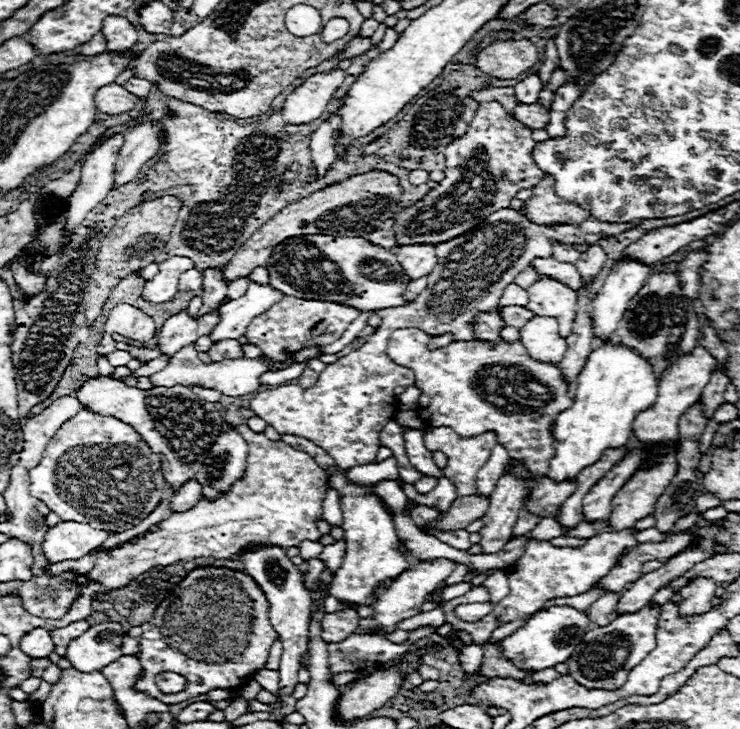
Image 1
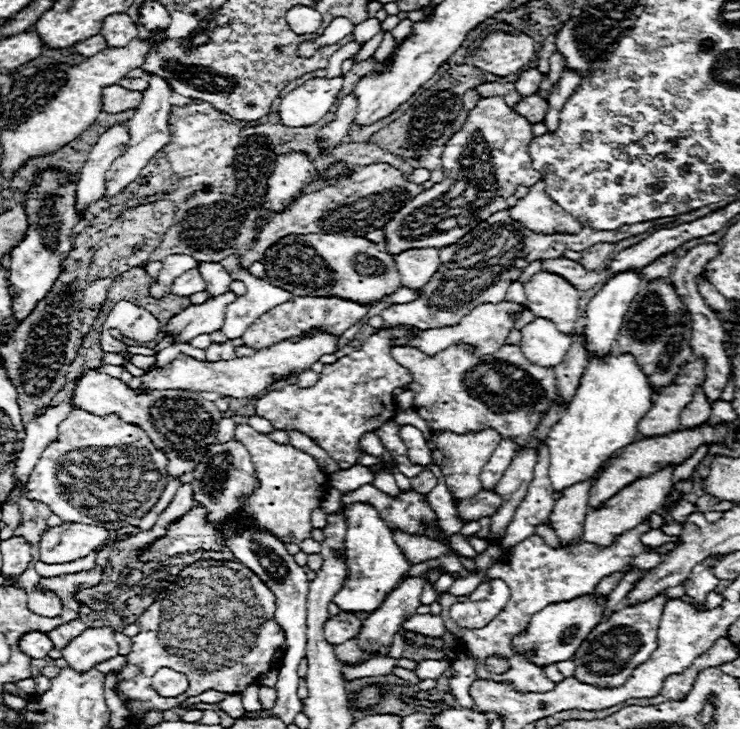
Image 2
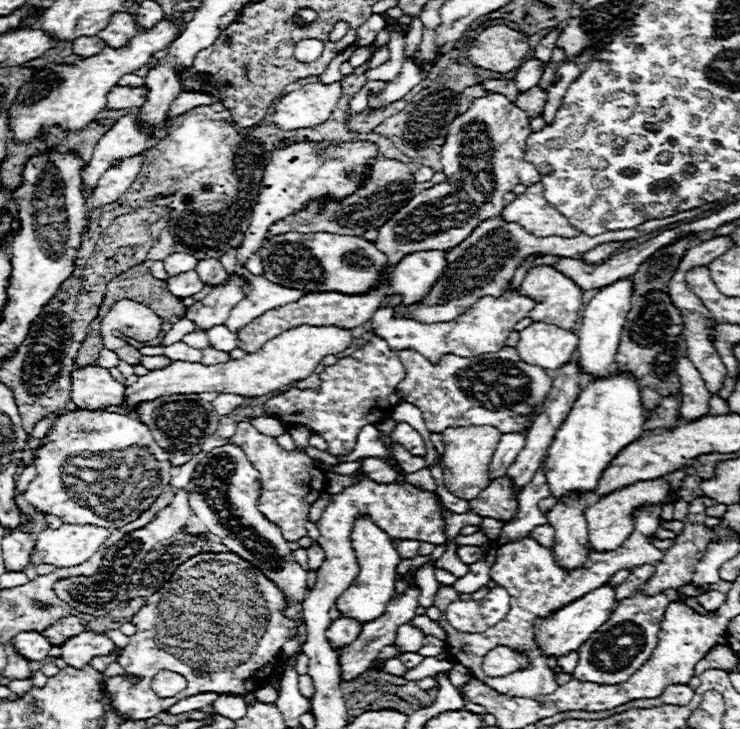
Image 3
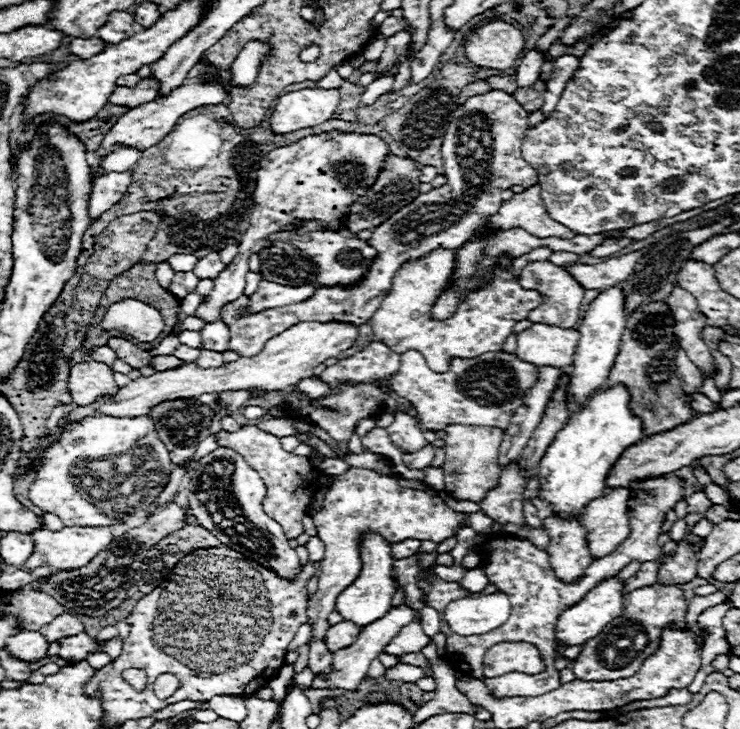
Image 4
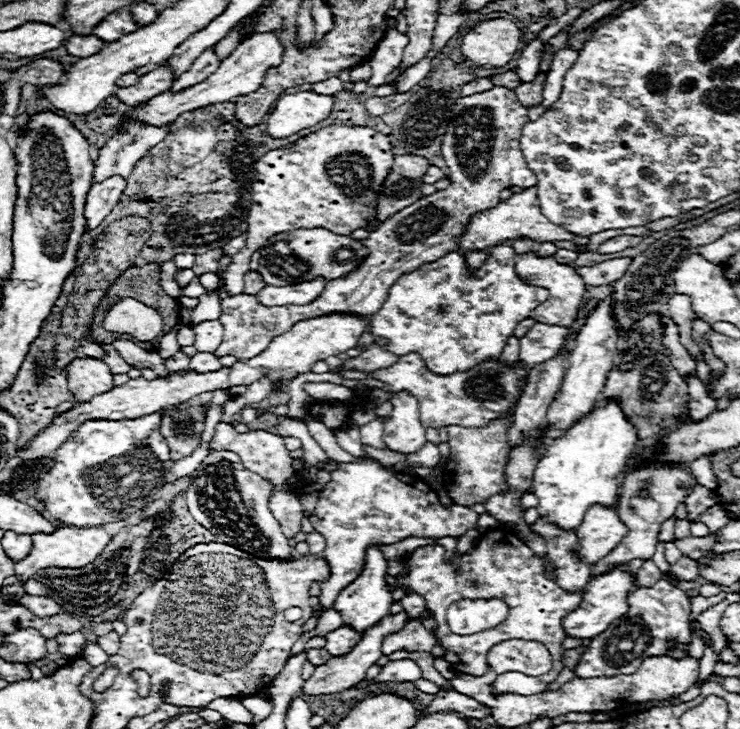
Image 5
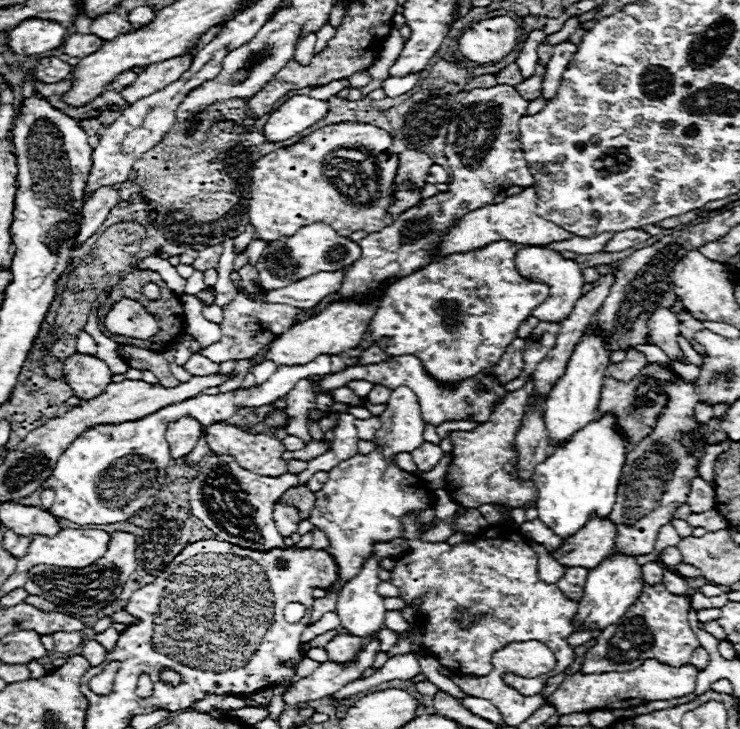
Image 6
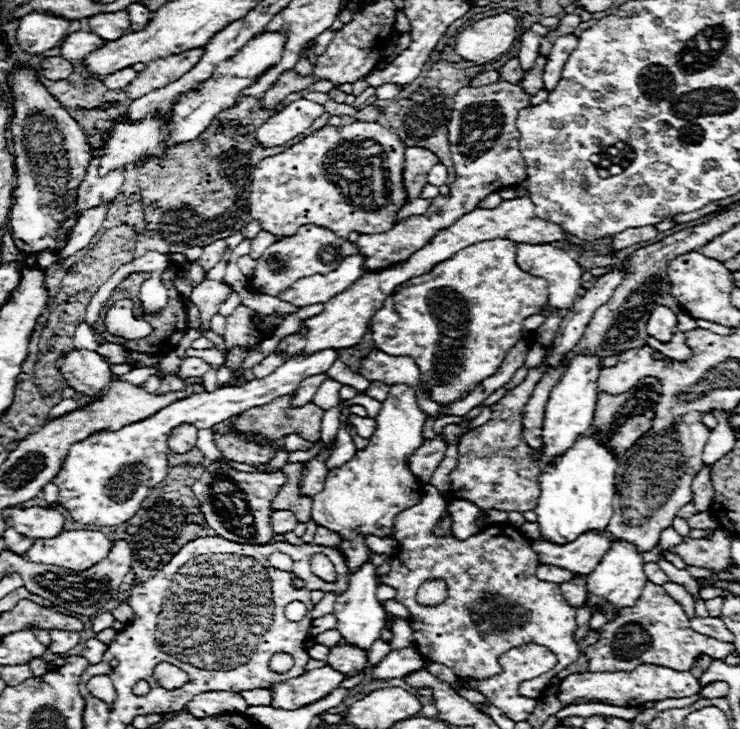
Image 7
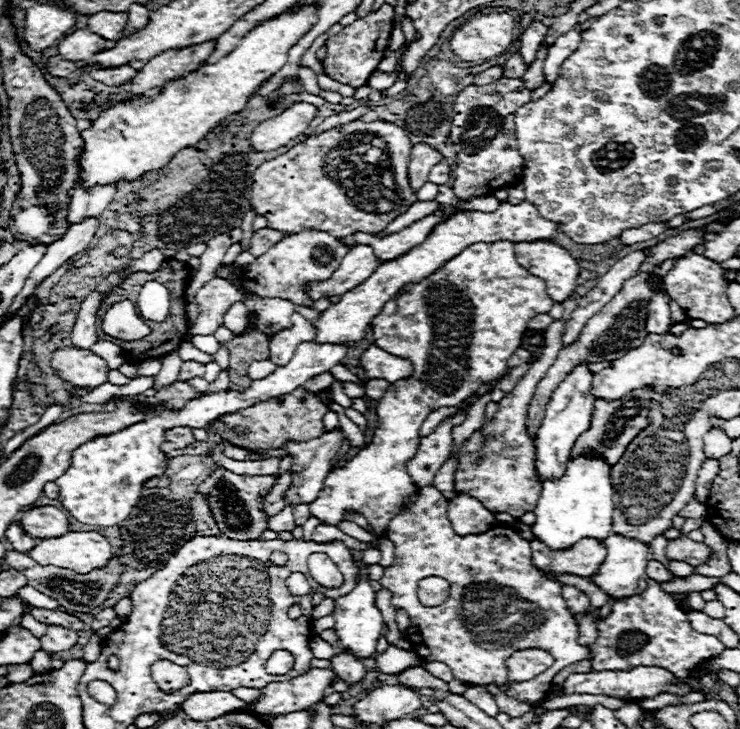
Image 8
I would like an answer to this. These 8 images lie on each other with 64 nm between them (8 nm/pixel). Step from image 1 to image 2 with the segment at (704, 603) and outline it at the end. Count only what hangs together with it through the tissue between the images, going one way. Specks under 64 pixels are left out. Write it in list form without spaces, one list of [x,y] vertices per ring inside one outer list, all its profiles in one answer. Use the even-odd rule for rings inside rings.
[[[710,556],[710,558],[706,558],[702,564],[698,564],[698,566],[692,570],[690,578],[684,582],[686,594],[692,596],[694,600],[698,600],[700,604],[704,602],[704,596],[706,596],[710,590],[714,590],[716,584],[720,582],[720,580],[714,576],[714,572],[712,572],[712,566],[714,566],[720,558],[722,558],[722,556]]]

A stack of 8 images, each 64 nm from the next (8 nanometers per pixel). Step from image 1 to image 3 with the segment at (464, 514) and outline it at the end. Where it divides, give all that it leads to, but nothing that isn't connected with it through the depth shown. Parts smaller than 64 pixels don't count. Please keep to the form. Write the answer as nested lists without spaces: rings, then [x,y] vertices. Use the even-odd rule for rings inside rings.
[[[508,476],[494,480],[476,500],[470,502],[470,506],[472,512],[480,516],[510,522],[518,514],[518,500],[512,490],[512,480]]]

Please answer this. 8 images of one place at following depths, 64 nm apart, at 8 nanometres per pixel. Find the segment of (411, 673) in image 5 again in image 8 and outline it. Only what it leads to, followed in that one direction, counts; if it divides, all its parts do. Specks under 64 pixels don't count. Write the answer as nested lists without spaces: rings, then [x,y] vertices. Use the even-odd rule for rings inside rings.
[[[390,646],[386,652],[376,656],[376,666],[380,668],[380,672],[398,674],[398,672],[414,666],[418,660],[420,658],[416,652],[406,652],[406,650],[398,650],[398,648]]]

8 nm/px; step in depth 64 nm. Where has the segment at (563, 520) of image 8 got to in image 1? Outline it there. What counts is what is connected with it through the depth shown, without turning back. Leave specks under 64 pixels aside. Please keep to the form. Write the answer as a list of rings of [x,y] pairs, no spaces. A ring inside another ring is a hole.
[[[610,340],[604,342],[600,348],[596,348],[588,356],[576,380],[574,406],[570,406],[566,412],[554,418],[554,458],[550,460],[550,472],[548,472],[550,478],[556,482],[572,480],[586,466],[592,466],[594,462],[598,462],[606,450],[626,446],[632,438],[632,422],[636,414],[642,410],[648,410],[654,404],[656,392],[658,392],[658,380],[652,374],[652,366],[644,358],[640,358],[634,350],[624,348],[620,344],[612,344]]]

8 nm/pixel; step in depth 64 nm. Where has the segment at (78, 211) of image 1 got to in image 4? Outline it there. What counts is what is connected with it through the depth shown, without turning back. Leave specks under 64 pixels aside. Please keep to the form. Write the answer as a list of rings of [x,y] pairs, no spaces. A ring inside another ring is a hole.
[[[212,78],[210,82],[198,82],[198,84],[188,84],[188,86],[180,86],[178,90],[172,90],[168,96],[164,98],[158,98],[158,100],[152,100],[152,102],[146,102],[142,106],[136,106],[132,110],[128,110],[124,116],[118,118],[118,122],[110,128],[110,132],[104,136],[102,144],[100,144],[100,156],[98,160],[108,154],[112,150],[112,146],[116,142],[120,144],[132,144],[132,146],[138,146],[142,150],[158,144],[170,130],[172,126],[176,124],[176,120],[186,114],[188,110],[194,110],[194,108],[200,108],[200,106],[208,106],[208,104],[222,104],[224,100],[228,100],[228,90],[222,86],[220,78]]]

